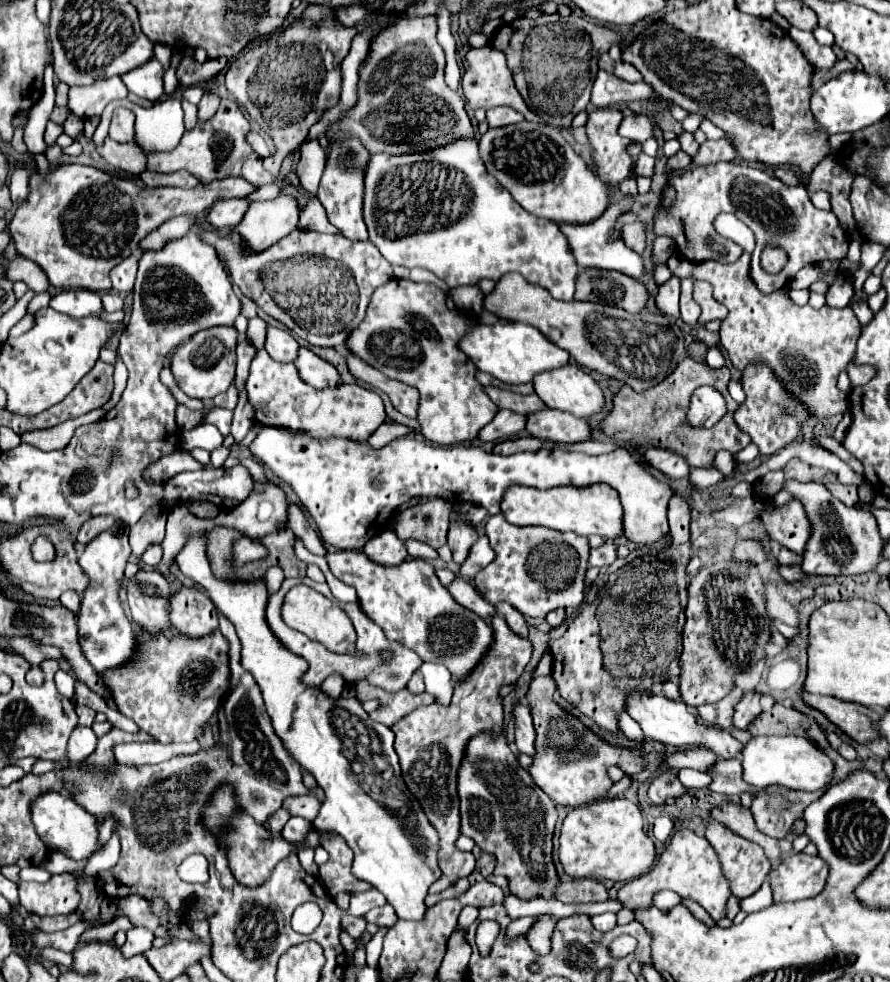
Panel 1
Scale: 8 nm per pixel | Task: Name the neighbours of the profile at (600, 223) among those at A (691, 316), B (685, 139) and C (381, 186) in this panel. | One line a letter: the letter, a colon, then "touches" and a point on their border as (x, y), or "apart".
A: apart
B: apart
C: touches (568, 246)

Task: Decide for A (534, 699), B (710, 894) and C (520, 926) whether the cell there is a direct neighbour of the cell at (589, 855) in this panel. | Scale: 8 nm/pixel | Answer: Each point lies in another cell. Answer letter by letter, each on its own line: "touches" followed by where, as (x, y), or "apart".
A: touches (583, 805)
B: touches (645, 872)
C: apart

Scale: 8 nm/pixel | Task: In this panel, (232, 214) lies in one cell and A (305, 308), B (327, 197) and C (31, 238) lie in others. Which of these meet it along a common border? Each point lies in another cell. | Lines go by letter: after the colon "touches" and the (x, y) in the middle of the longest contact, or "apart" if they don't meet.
A: touches (221, 230)
B: apart
C: touches (227, 198)

